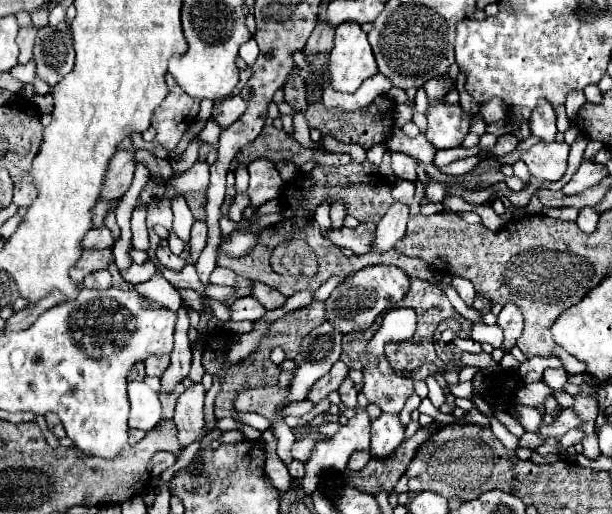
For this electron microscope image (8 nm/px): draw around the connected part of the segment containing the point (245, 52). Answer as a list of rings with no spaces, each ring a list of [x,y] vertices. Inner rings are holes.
[[[249,39],[247,43],[243,43],[241,49],[239,49],[239,57],[241,57],[247,65],[253,65],[253,63],[255,63],[257,53],[259,53],[259,49],[257,49],[257,43],[255,43],[253,39]]]

